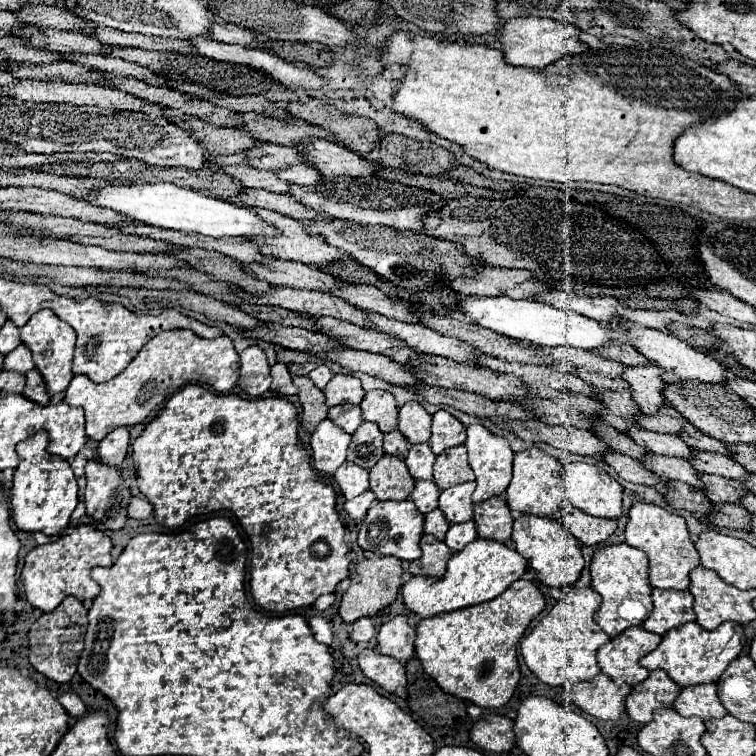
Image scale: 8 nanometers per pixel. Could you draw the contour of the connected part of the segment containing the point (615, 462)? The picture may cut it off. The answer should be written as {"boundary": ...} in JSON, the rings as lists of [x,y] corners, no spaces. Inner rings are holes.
{"boundary":[[[607,451],[603,457],[601,457],[607,465],[611,465],[619,477],[623,477],[625,481],[631,481],[631,483],[641,483],[641,485],[651,485],[655,487],[657,483],[663,485],[663,479],[659,479],[655,473],[647,471],[637,459],[633,457],[627,457],[627,455],[621,455],[621,453],[615,453],[615,451]]]}

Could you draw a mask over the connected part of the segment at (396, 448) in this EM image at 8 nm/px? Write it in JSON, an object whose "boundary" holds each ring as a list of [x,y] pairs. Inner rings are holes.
{"boundary":[[[391,431],[385,433],[385,445],[383,445],[387,455],[395,455],[395,457],[403,457],[409,451],[409,441],[401,435],[401,431]]]}

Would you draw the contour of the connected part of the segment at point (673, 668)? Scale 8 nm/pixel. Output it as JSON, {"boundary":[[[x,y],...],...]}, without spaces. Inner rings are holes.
{"boundary":[[[695,621],[681,625],[679,629],[671,629],[663,635],[663,641],[655,651],[645,655],[639,663],[653,671],[663,669],[679,687],[693,687],[701,683],[717,683],[721,673],[727,669],[727,665],[739,657],[743,645],[743,627],[739,623],[723,623],[715,631],[707,631]]]}

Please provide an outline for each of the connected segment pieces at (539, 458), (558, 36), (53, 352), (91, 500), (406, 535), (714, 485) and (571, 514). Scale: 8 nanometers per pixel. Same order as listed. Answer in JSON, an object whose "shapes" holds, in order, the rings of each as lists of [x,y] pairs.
{"shapes":[[[[531,447],[527,451],[515,453],[515,461],[513,461],[513,479],[505,491],[505,501],[509,505],[511,511],[519,511],[519,513],[527,513],[527,515],[545,515],[545,517],[553,517],[561,503],[565,501],[565,493],[563,493],[563,465],[543,453],[537,447]]],[[[513,17],[503,23],[501,31],[501,45],[503,45],[503,55],[509,65],[517,67],[535,67],[543,69],[545,65],[551,65],[559,57],[567,53],[583,53],[587,47],[577,39],[581,31],[577,27],[553,21],[553,19],[537,19],[537,17]]],[[[43,309],[43,311],[35,313],[29,319],[29,323],[21,329],[21,343],[33,353],[35,367],[43,375],[49,397],[63,393],[73,379],[71,363],[73,363],[73,349],[75,349],[75,331],[71,329],[71,325],[67,325],[65,321],[55,317],[49,309]]],[[[91,459],[85,467],[87,515],[103,523],[109,531],[119,531],[127,523],[127,507],[131,491],[123,489],[123,477],[115,467]]],[[[377,501],[367,517],[361,523],[359,529],[359,547],[363,551],[369,551],[377,557],[387,557],[393,555],[397,559],[403,561],[415,561],[421,557],[421,549],[419,549],[419,539],[423,535],[423,515],[417,511],[413,501]]],[[[701,475],[701,481],[703,493],[713,503],[737,503],[737,499],[747,493],[737,479],[727,479],[719,475]]],[[[569,507],[567,513],[561,511],[559,519],[583,545],[597,545],[597,543],[607,541],[607,537],[617,527],[615,519],[599,519],[599,517],[583,513],[575,507]]]]}

